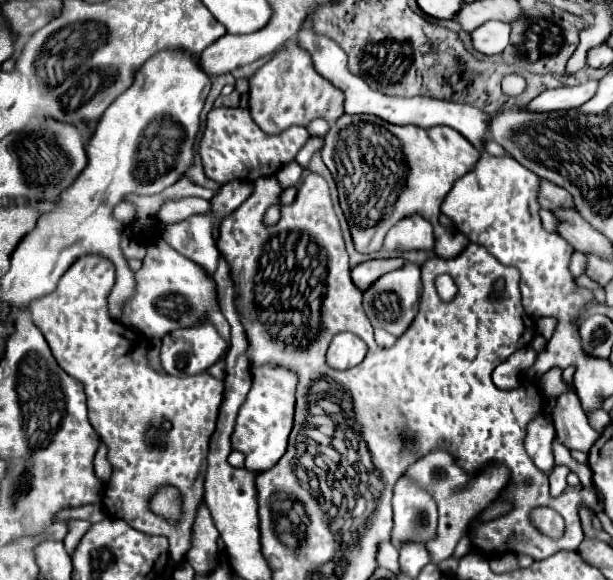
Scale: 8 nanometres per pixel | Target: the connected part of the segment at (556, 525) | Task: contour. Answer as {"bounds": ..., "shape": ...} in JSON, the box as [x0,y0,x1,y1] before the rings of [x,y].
{"bounds":[533,509,563,535],"shape":[[[535,509],[533,511],[533,523],[545,533],[549,533],[549,535],[561,535],[561,531],[563,531],[563,519],[553,511],[553,509]]]}

